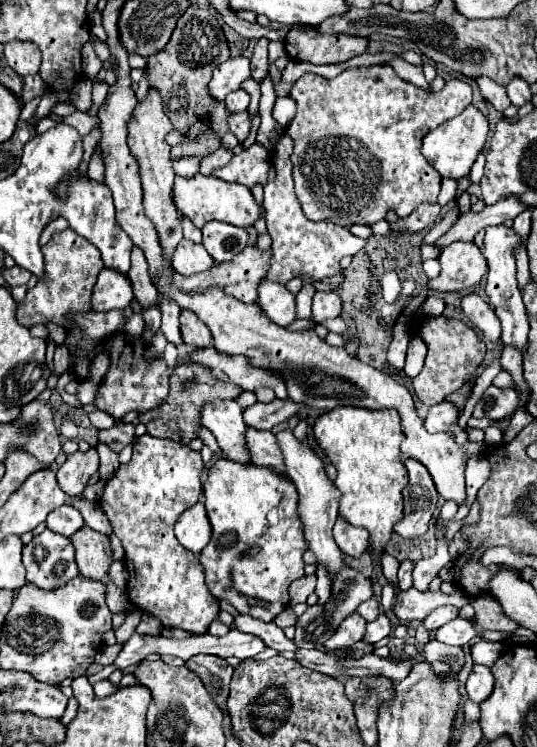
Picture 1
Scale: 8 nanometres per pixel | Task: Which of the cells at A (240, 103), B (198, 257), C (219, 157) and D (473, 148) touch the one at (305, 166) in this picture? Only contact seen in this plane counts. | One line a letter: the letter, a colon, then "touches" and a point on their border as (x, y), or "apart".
A: apart
B: apart
C: apart
D: touches (430, 132)

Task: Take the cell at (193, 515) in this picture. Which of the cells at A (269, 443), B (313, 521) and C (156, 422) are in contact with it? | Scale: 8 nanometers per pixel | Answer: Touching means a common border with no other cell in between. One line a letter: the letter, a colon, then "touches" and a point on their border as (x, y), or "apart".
A: apart
B: apart
C: apart

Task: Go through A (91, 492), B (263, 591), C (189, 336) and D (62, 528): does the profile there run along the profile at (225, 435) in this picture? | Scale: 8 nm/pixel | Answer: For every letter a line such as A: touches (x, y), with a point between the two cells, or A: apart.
A: apart
B: touches (233, 460)
C: apart
D: apart

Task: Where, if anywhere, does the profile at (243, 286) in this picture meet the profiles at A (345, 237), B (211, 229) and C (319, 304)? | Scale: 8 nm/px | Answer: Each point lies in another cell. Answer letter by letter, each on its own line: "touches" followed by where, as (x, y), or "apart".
A: touches (269, 263)
B: touches (234, 256)
C: apart

